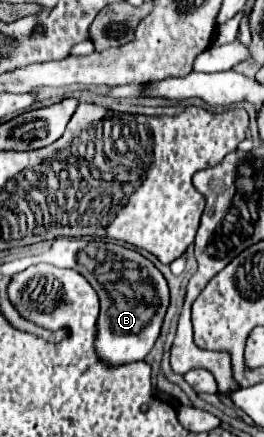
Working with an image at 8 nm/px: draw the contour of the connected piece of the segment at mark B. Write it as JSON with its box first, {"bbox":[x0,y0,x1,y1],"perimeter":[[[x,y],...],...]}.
{"bbox":[30,237,170,367],"perimeter":[[[60,237],[46,253],[32,257],[30,263],[50,263],[54,267],[74,269],[94,287],[100,297],[100,317],[96,323],[94,349],[106,367],[136,363],[150,353],[158,339],[170,297],[166,279],[146,257],[114,243]]]}

